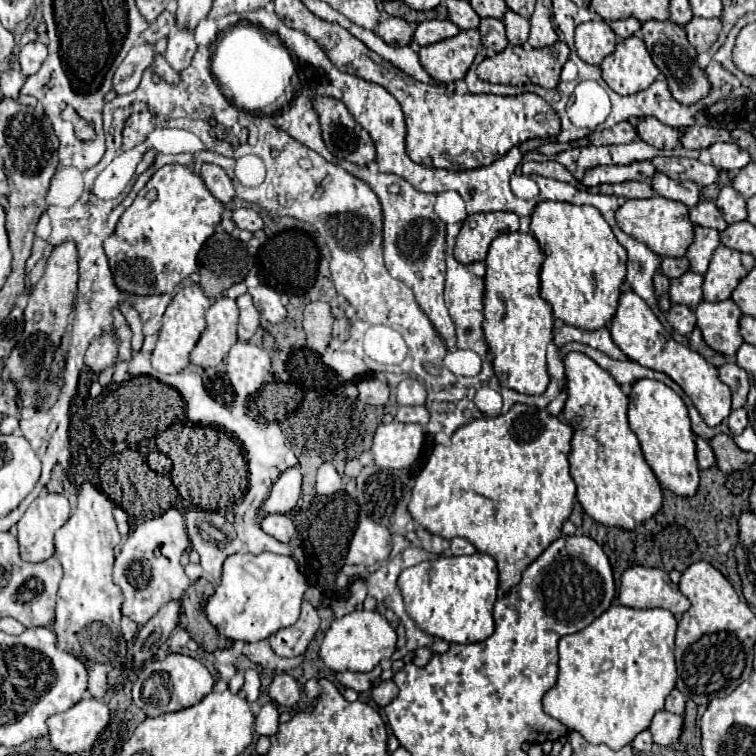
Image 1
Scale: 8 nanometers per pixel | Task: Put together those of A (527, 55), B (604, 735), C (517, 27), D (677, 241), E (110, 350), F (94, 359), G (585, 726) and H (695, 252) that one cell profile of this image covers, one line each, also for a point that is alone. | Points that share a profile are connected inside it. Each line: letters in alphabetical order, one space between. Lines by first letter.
A
B G
C
D
E F
H

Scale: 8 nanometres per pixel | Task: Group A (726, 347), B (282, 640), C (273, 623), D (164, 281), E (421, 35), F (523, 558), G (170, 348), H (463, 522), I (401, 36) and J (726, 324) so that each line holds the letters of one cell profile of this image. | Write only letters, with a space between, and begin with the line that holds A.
A J
B
C
D
E
F H
G
I

